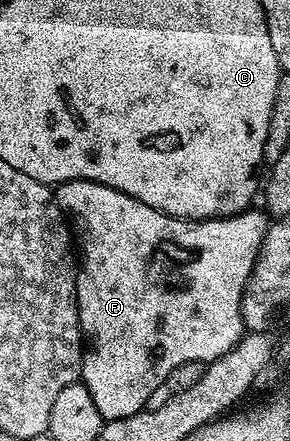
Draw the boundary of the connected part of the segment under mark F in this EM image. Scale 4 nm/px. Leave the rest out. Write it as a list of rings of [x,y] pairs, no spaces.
[[[68,181],[56,186],[55,196],[57,205],[65,214],[72,236],[75,238],[76,248],[79,250],[79,268],[77,270],[77,310],[83,338],[83,352],[81,354],[80,384],[91,391],[91,400],[99,410],[102,422],[114,421],[140,413],[145,408],[147,399],[155,387],[165,384],[167,375],[179,363],[204,361],[206,363],[227,355],[233,346],[245,336],[247,330],[245,320],[241,314],[241,300],[245,284],[253,265],[257,262],[261,240],[269,230],[270,218],[260,208],[250,207],[243,213],[233,217],[217,217],[214,221],[184,221],[182,217],[168,217],[163,211],[155,211],[155,207],[147,207],[147,203],[139,203],[139,199],[131,199],[131,195],[123,195],[111,187],[103,187],[99,183],[90,181]]]

